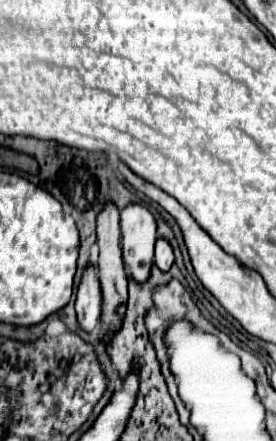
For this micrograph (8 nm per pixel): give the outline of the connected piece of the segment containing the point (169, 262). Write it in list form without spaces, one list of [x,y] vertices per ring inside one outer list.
[[[157,240],[155,244],[155,266],[163,272],[173,266],[173,250],[165,240]]]

